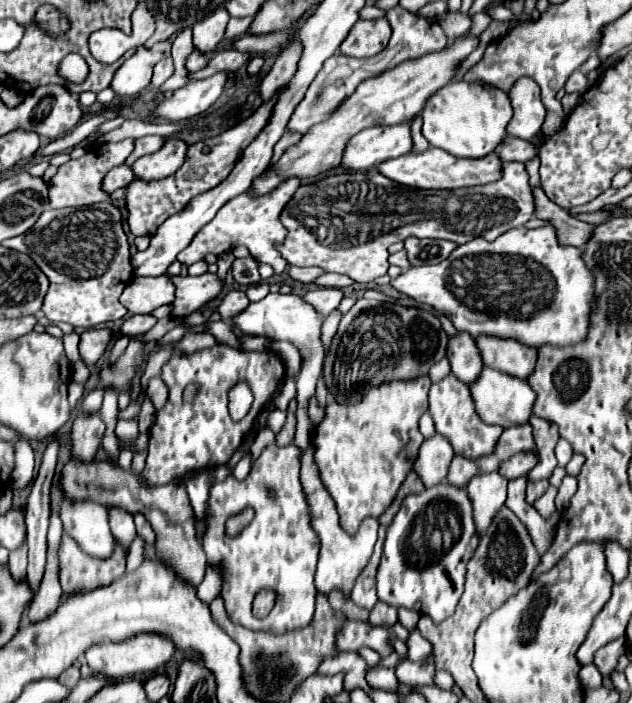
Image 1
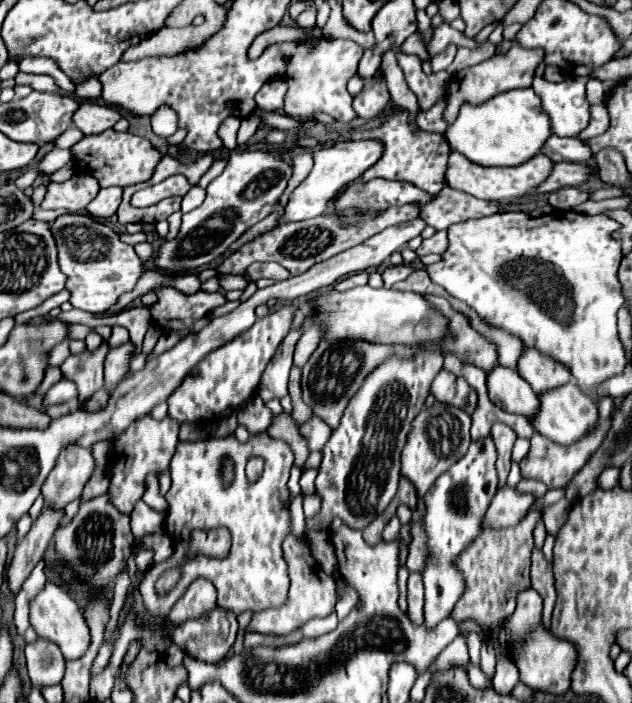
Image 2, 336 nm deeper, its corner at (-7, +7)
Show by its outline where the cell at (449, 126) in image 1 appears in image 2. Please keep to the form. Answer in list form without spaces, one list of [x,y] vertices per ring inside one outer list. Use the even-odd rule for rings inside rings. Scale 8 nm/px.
[[[533,88],[509,90],[485,100],[481,104],[463,104],[457,120],[447,126],[445,138],[451,150],[461,152],[467,160],[481,166],[517,166],[537,154],[543,142],[549,138],[551,126],[541,112],[541,100]]]

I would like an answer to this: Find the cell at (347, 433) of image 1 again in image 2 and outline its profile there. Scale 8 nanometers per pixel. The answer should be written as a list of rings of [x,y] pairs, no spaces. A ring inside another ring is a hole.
[[[421,352],[419,356],[415,356],[415,360],[389,358],[367,376],[357,396],[353,396],[353,400],[345,408],[339,428],[333,430],[333,436],[321,450],[323,460],[315,478],[315,490],[321,496],[321,510],[315,518],[305,520],[307,530],[327,530],[333,518],[341,518],[353,530],[363,530],[389,506],[401,478],[401,450],[413,428],[417,412],[421,412],[425,398],[429,396],[429,386],[441,368],[443,356],[435,352]]]

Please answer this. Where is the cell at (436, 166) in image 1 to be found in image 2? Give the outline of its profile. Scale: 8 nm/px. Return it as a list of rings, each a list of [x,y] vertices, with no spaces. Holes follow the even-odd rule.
[[[451,152],[449,164],[445,170],[445,182],[447,182],[447,186],[461,190],[461,192],[467,192],[467,194],[481,198],[481,200],[505,200],[505,202],[509,202],[511,198],[521,198],[521,196],[529,194],[537,184],[541,184],[549,176],[551,166],[553,166],[553,162],[541,152],[537,156],[533,156],[533,160],[527,160],[525,164],[519,164],[517,168],[485,168],[485,166],[469,162],[459,152]]]

